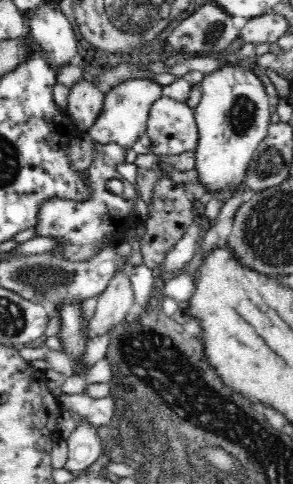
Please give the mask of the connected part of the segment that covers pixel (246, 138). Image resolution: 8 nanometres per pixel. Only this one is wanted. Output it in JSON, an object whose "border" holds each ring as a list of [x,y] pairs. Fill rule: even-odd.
{"border":[[[241,62],[225,63],[203,75],[200,82],[201,98],[194,107],[194,116],[199,132],[199,146],[196,168],[199,178],[208,192],[221,188],[231,190],[241,187],[245,170],[253,157],[253,153],[267,135],[272,123],[269,94],[263,81],[255,73],[255,69]]]}

